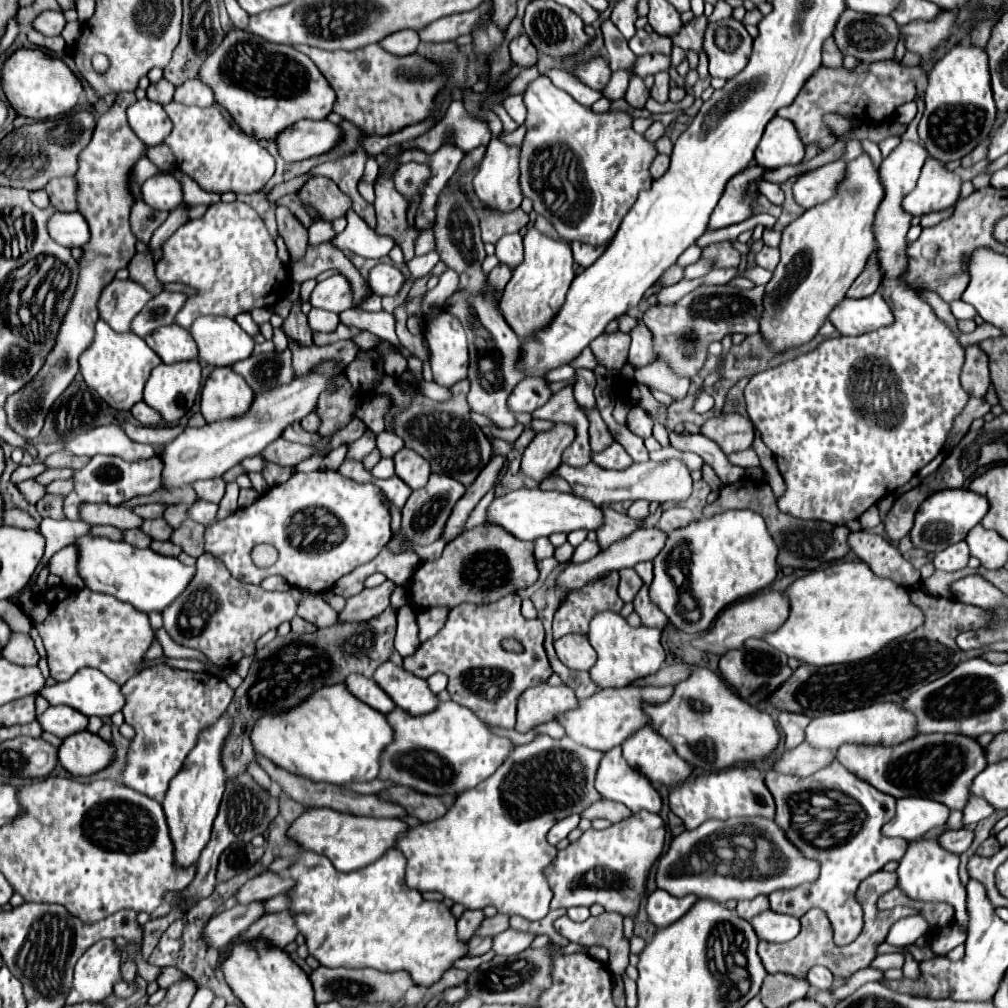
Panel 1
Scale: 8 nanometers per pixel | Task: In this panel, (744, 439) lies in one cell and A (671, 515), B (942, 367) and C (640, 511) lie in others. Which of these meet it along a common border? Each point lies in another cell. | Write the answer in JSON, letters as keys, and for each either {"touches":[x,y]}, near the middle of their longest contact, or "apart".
{"A":"apart","B":{"touches":[751,421]},"C":"apart"}

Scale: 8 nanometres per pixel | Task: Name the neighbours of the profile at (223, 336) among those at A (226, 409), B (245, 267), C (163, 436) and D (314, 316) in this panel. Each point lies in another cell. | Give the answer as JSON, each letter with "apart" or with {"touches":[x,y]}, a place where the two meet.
{"A":{"touches":[222,366]},"B":{"touches":[211,314]},"C":"apart","D":"apart"}

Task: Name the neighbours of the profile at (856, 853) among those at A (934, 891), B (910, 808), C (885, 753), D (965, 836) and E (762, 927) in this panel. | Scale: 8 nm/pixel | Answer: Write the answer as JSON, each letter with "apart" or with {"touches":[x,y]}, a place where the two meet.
{"A":{"touches":[904,852]},"B":{"touches":[889,820]},"C":{"touches":[863,779]},"D":"apart","E":{"touches":[784,913]}}

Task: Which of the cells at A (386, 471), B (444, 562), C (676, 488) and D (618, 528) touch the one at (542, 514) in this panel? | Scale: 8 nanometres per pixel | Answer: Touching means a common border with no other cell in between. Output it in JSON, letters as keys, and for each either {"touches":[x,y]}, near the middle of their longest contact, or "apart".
{"A":"apart","B":{"touches":[508,532]},"C":{"touches":[585,498]},"D":{"touches":[602,518]}}

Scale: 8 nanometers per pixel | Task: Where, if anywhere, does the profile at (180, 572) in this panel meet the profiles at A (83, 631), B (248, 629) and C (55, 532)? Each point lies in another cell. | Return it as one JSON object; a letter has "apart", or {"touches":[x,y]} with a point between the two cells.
{"A":{"touches":[116,598]},"B":{"touches":[182,592]},"C":{"touches":[81,536]}}

